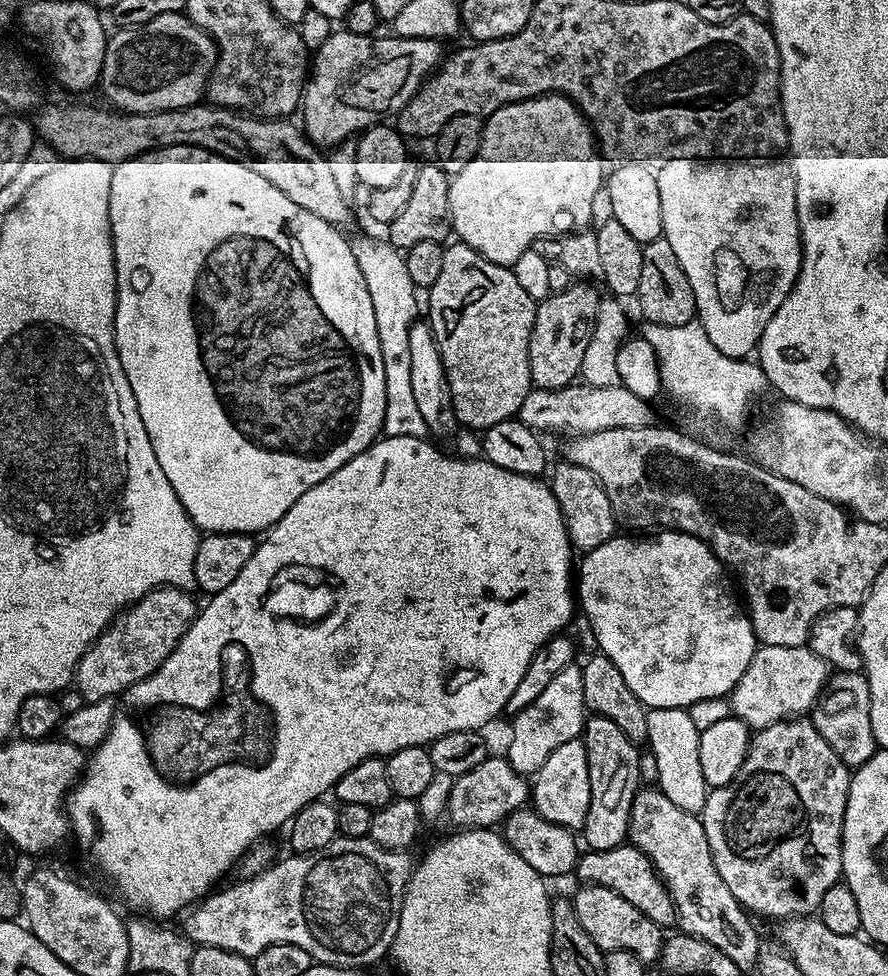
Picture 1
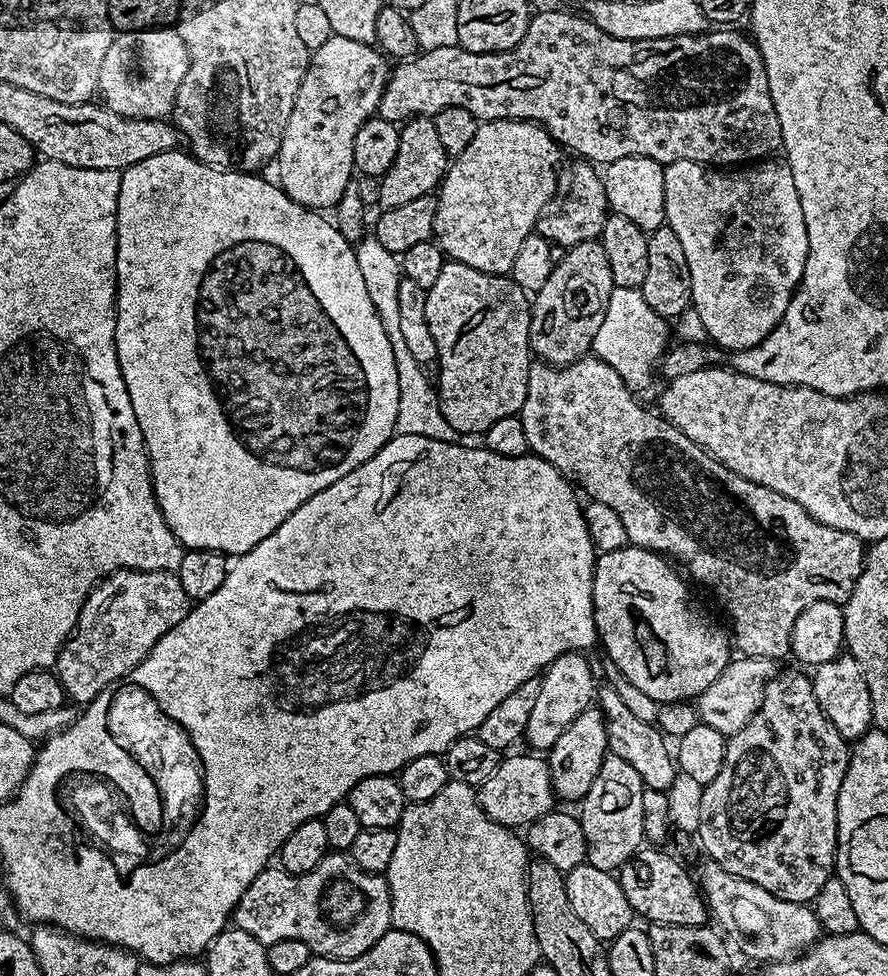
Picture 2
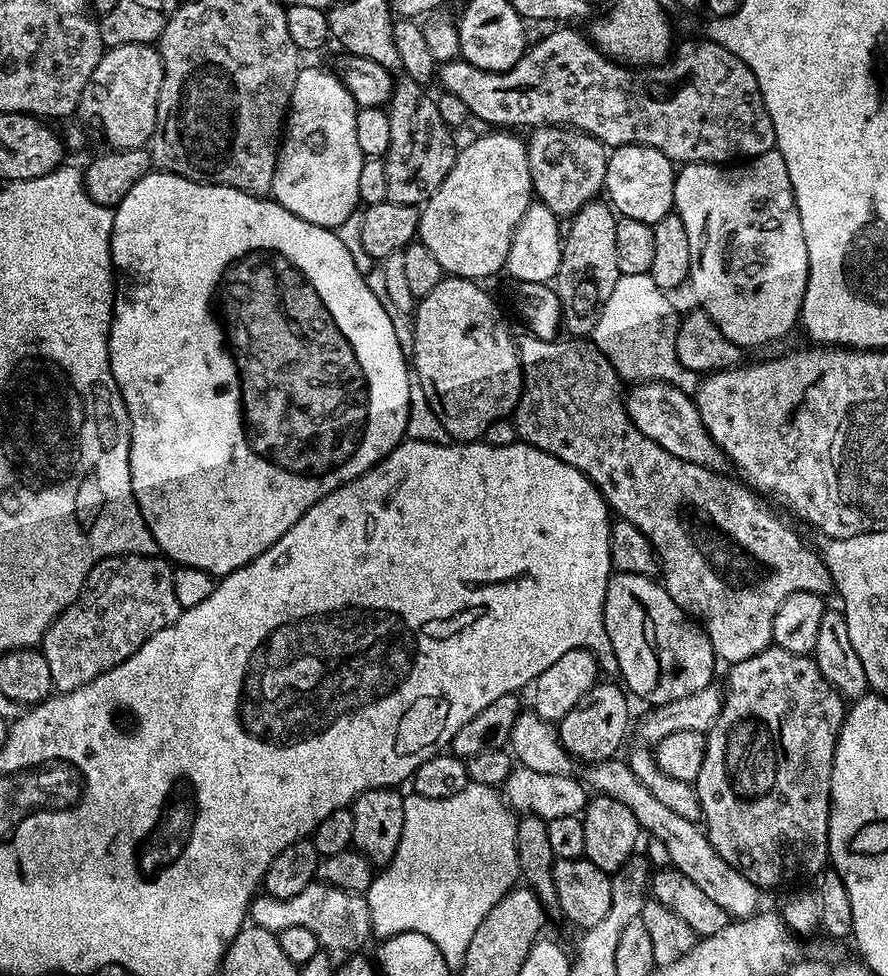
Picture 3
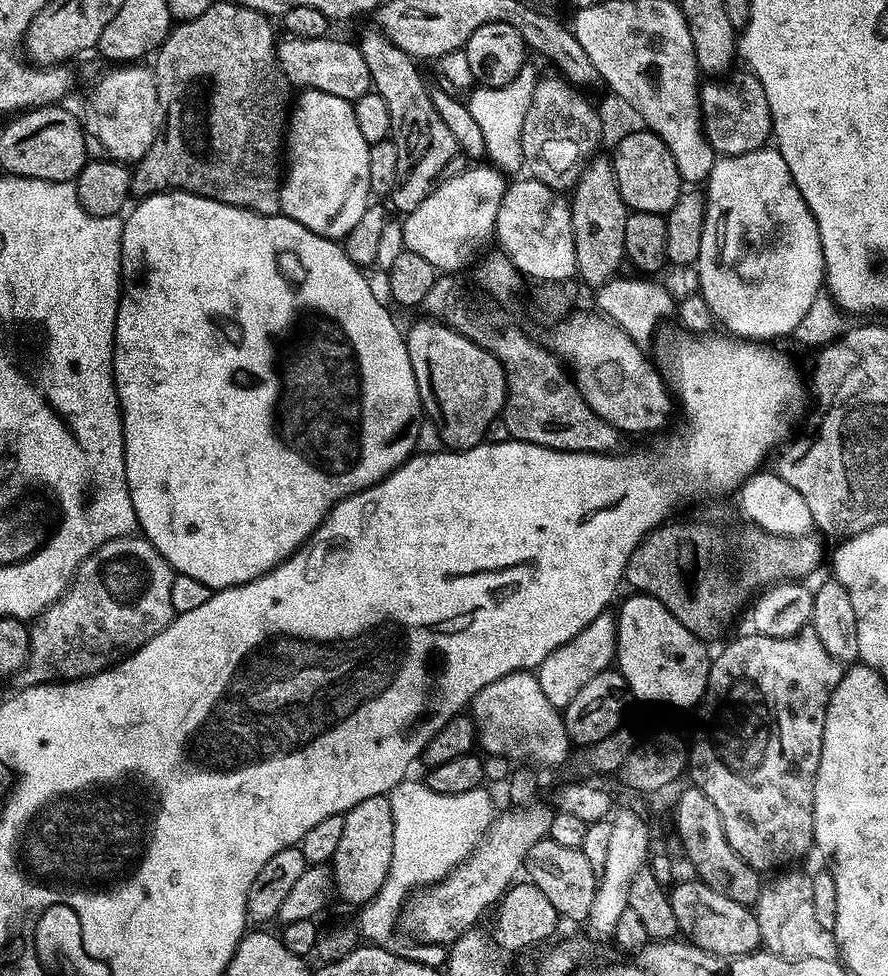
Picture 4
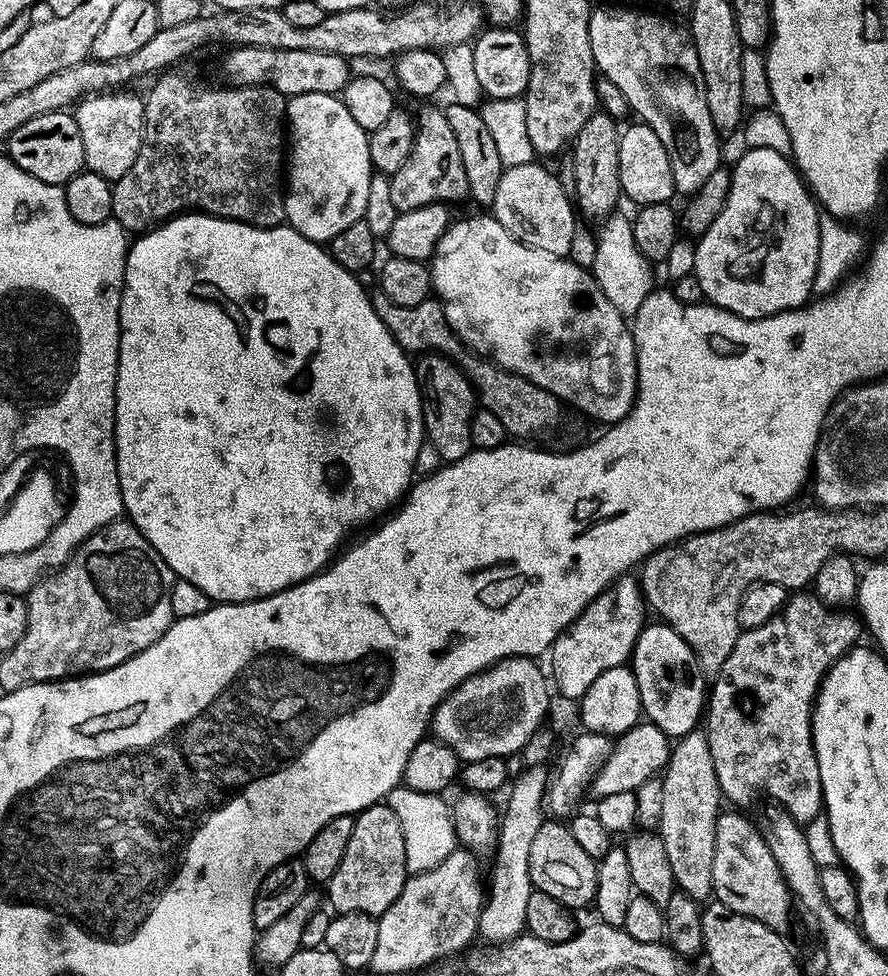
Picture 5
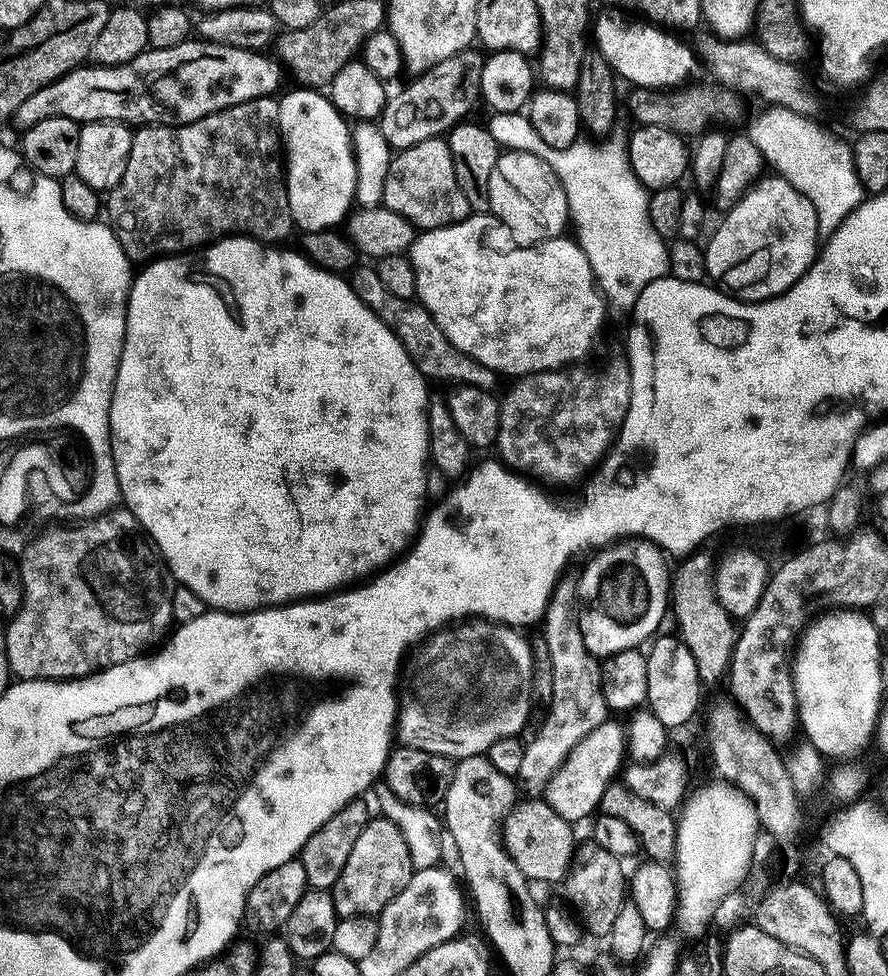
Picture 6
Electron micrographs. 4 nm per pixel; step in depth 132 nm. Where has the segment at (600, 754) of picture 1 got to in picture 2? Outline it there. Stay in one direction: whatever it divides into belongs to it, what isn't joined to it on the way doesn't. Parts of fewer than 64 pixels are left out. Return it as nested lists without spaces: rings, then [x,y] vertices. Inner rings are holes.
[[[611,754],[605,756],[598,778],[594,778],[590,790],[578,804],[582,834],[586,834],[587,863],[598,866],[598,870],[615,873],[640,851],[645,843],[642,818],[644,788],[638,770],[634,770],[626,758]]]

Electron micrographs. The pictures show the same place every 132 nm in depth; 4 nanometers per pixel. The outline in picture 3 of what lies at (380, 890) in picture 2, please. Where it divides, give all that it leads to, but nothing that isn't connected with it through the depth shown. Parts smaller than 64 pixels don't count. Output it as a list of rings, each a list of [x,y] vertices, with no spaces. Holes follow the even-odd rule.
[[[313,882],[306,886],[294,898],[279,900],[267,894],[260,894],[253,899],[250,909],[250,920],[257,928],[271,932],[286,930],[286,926],[306,926],[318,938],[321,949],[333,948],[336,952],[352,954],[367,942],[373,935],[370,922],[370,910],[367,899],[359,892],[347,892],[332,884]]]

